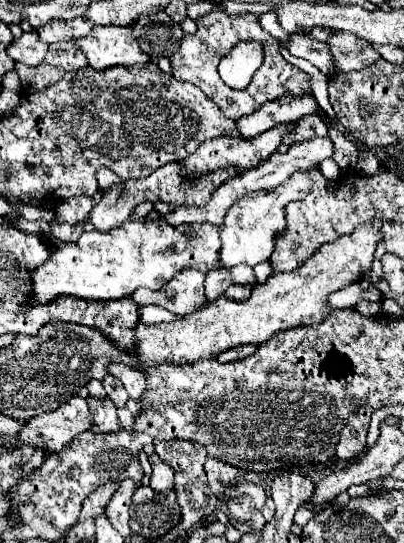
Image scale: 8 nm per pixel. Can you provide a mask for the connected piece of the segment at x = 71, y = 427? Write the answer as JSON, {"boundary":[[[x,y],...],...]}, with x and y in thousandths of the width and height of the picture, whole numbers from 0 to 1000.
{"boundary":[[[183,729],[144,755],[69,773],[64,788],[54,788],[54,803],[64,803],[64,810],[84,810],[84,818],[94,818],[94,803],[104,803],[104,818],[114,818],[124,832],[149,832],[198,796],[223,792],[228,777],[213,737]]]}

